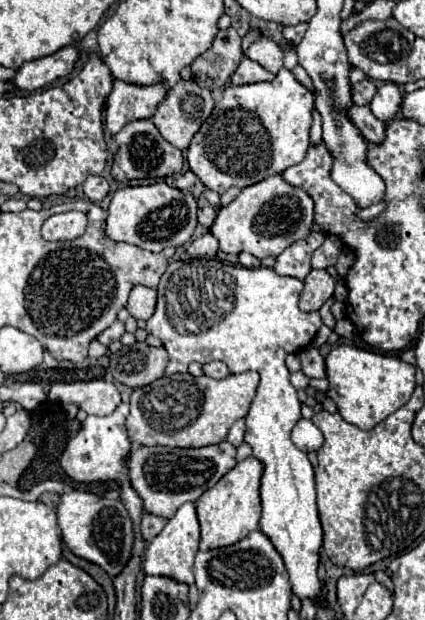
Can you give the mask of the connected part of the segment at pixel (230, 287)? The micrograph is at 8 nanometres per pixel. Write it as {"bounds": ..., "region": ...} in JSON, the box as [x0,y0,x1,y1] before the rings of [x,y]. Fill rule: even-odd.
{"bounds":[146,260,324,602],"region":[[[178,260],[170,262],[160,278],[156,312],[148,320],[146,330],[158,336],[170,354],[166,374],[186,372],[192,360],[200,364],[220,360],[234,374],[256,370],[260,375],[250,412],[246,414],[244,436],[244,442],[250,444],[254,456],[264,464],[260,530],[284,558],[292,592],[298,598],[318,598],[324,602],[316,574],[322,526],[316,508],[314,470],[308,456],[290,440],[302,404],[284,364],[286,356],[310,344],[322,326],[318,312],[302,312],[298,308],[300,292],[302,282],[298,278],[278,276],[272,268],[244,268],[218,260]],[[210,316],[224,316],[224,320],[210,326]]]}

